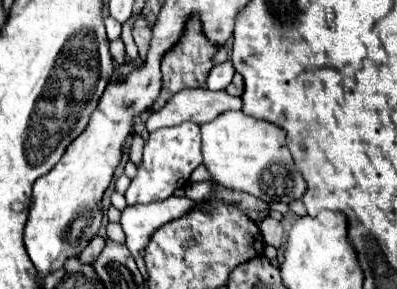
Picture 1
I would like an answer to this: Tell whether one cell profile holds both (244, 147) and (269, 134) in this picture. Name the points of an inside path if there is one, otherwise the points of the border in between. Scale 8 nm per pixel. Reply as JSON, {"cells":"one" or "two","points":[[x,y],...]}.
{"cells":"one","points":[[257,140]]}

